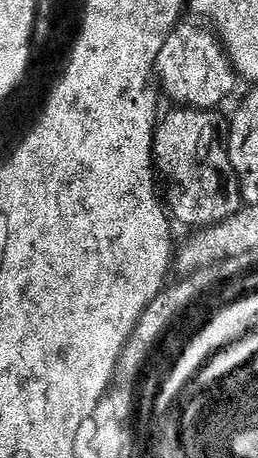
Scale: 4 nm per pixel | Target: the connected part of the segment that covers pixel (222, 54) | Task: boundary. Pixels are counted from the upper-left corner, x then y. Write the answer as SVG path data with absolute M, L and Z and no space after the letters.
M177 23L164 41L152 71L157 84L160 83L161 94L174 100L177 106L212 111L233 93L238 76L217 34L198 25Z

